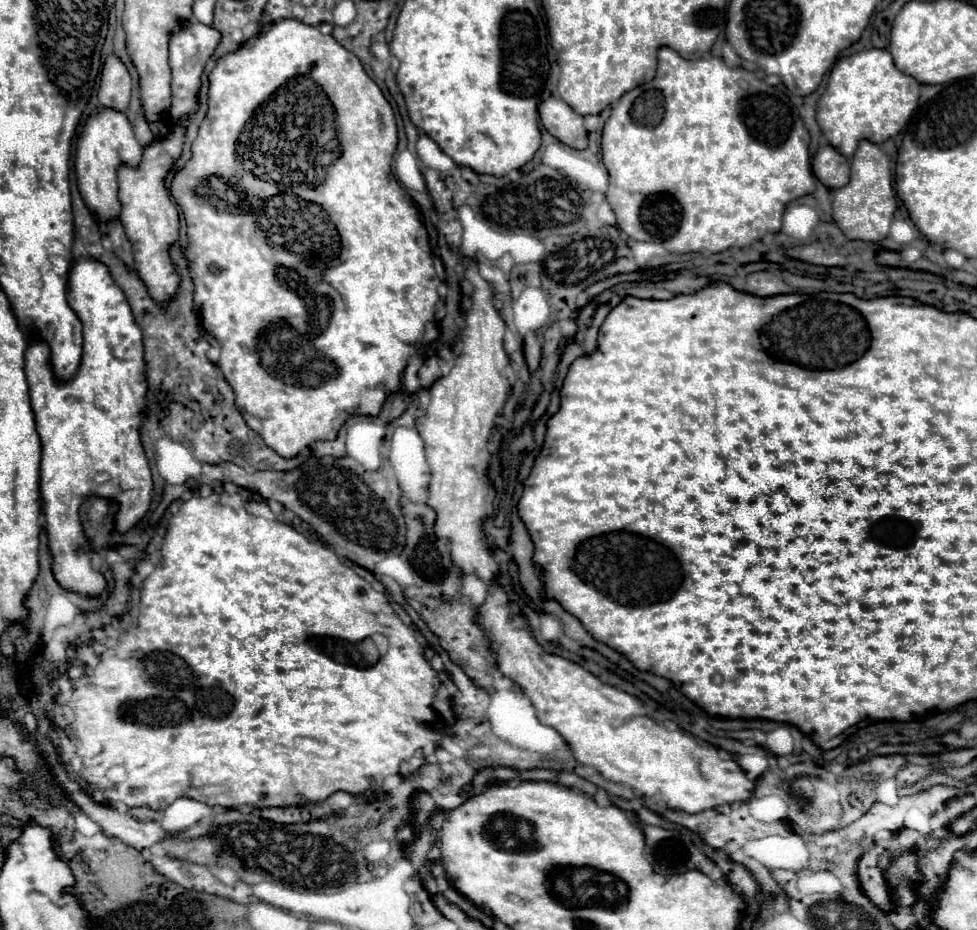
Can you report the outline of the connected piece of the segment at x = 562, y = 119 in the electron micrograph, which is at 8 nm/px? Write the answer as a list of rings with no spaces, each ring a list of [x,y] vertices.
[[[547,98],[539,106],[541,122],[549,134],[563,144],[583,150],[587,148],[587,130],[583,128],[583,116],[575,114],[561,98]]]

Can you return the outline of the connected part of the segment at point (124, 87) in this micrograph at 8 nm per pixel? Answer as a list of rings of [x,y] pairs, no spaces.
[[[109,54],[105,58],[101,70],[99,84],[99,104],[111,106],[115,110],[127,110],[131,94],[131,76],[127,66],[117,58],[117,54]]]

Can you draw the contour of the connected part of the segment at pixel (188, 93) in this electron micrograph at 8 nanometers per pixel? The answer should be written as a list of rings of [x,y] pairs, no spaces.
[[[185,20],[181,24],[181,30],[171,34],[171,38],[169,38],[169,66],[171,66],[171,74],[173,74],[173,80],[171,80],[173,104],[171,104],[169,116],[173,122],[179,118],[187,118],[197,108],[197,92],[201,86],[201,72],[203,72],[205,62],[217,48],[219,40],[221,40],[221,34],[215,28],[195,22],[195,20]]]

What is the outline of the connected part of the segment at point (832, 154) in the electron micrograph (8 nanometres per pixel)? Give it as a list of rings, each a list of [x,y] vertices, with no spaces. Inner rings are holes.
[[[827,144],[817,150],[813,158],[813,172],[827,188],[835,190],[849,182],[849,160]]]

